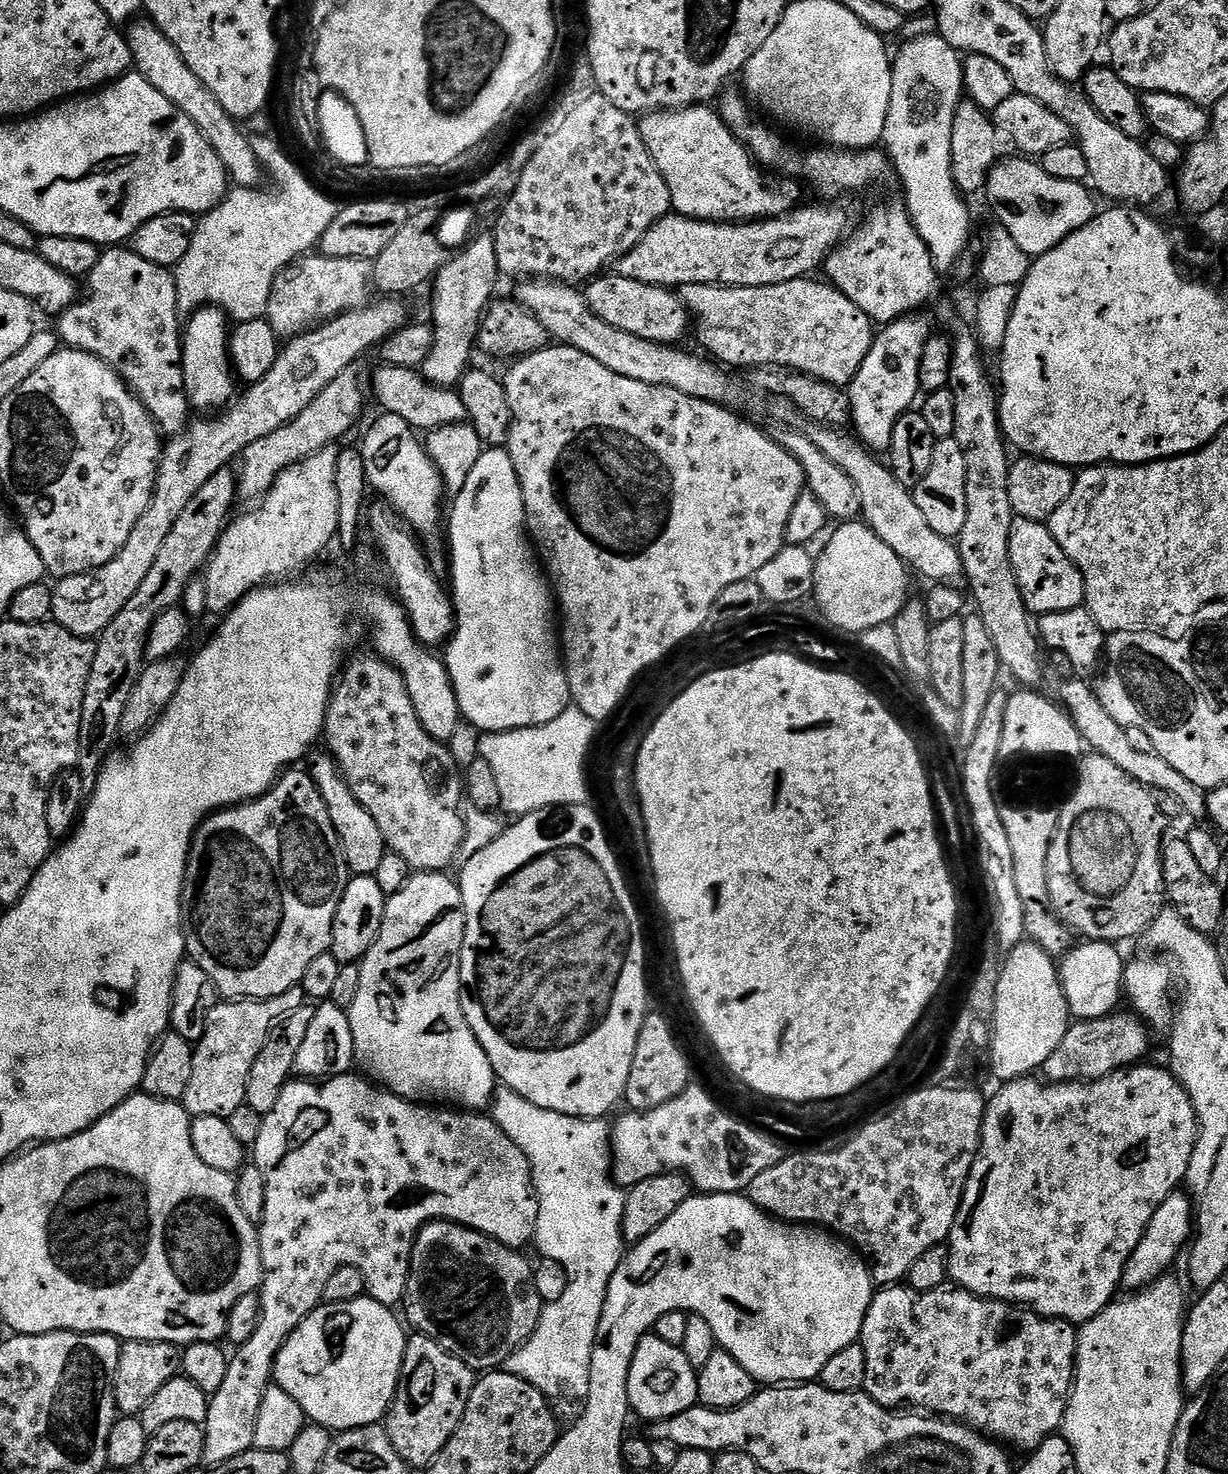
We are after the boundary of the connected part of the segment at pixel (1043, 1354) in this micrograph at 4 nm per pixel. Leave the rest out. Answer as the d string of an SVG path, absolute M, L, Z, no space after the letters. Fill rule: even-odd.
M884 1286L873 1295L860 1331L858 1343L862 1350L866 1350L866 1382L863 1391L884 1408L900 1410L905 1407L903 1404L909 1404L912 1407L909 1409L923 1410L928 1414L967 1424L975 1432L982 1432L997 1442L1003 1442L1009 1449L1017 1448L1018 1451L1024 1452L1023 1454L1031 1454L1044 1445L1048 1436L1055 1436L1061 1431L1068 1409L1068 1397L1072 1394L1072 1381L1076 1374L1077 1335L1077 1325L1069 1320L1052 1320L1018 1304L1007 1304L1004 1300L987 1300L976 1296L972 1292L967 1292L965 1288L945 1286L938 1290L919 1292L907 1286Z

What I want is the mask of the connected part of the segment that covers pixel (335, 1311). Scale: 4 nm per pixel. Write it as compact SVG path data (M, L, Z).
M367 1294L359 1296L354 1302L321 1303L293 1330L290 1338L286 1338L276 1356L274 1383L286 1390L298 1406L302 1406L305 1417L311 1423L321 1424L333 1433L381 1423L396 1393L404 1351L408 1345L405 1325L401 1317L396 1317L392 1312L395 1311L389 1305L379 1304Z

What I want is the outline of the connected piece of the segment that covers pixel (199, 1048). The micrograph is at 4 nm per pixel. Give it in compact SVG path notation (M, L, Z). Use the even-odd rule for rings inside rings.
M299 986L269 1000L228 1000L217 1003L216 1008L210 1010L206 1034L195 1041L192 1050L194 1070L182 1101L189 1116L226 1118L234 1114L234 1110L246 1102L246 1086L250 1082L254 1058L262 1054L262 1046L266 1046L274 1025L304 1003L304 990Z

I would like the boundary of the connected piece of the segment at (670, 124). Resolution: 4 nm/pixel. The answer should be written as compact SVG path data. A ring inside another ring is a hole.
M693 106L657 110L641 115L638 123L642 142L646 142L646 150L650 150L662 178L666 178L666 186L670 186L672 212L675 215L721 222L769 220L793 212L803 201L800 200L804 196L800 189L801 181L796 178L773 178L766 174L765 169L752 159L747 146L726 126L715 107Z

